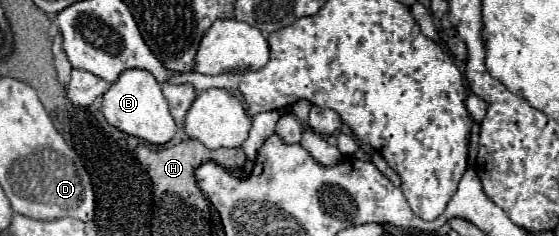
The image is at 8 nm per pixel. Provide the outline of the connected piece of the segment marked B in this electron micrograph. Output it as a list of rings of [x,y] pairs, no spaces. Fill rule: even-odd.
[[[127,70],[119,76],[117,82],[109,86],[109,90],[103,94],[101,112],[105,120],[115,126],[117,130],[137,136],[149,144],[167,144],[175,136],[175,122],[169,114],[167,100],[161,94],[161,86],[147,70]]]

